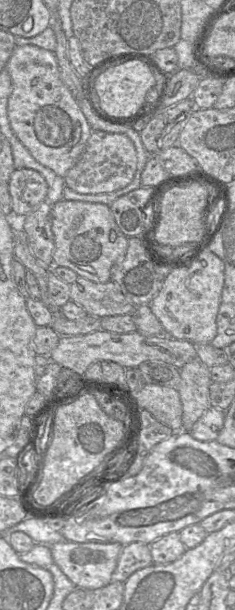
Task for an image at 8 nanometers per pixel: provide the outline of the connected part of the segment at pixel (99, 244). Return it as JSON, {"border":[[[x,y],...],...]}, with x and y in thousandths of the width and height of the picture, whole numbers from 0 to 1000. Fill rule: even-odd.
{"border":[[[260,326],[221,336],[230,436],[272,436],[409,464],[472,459],[477,438],[536,415],[545,390],[506,375],[468,336]]]}

